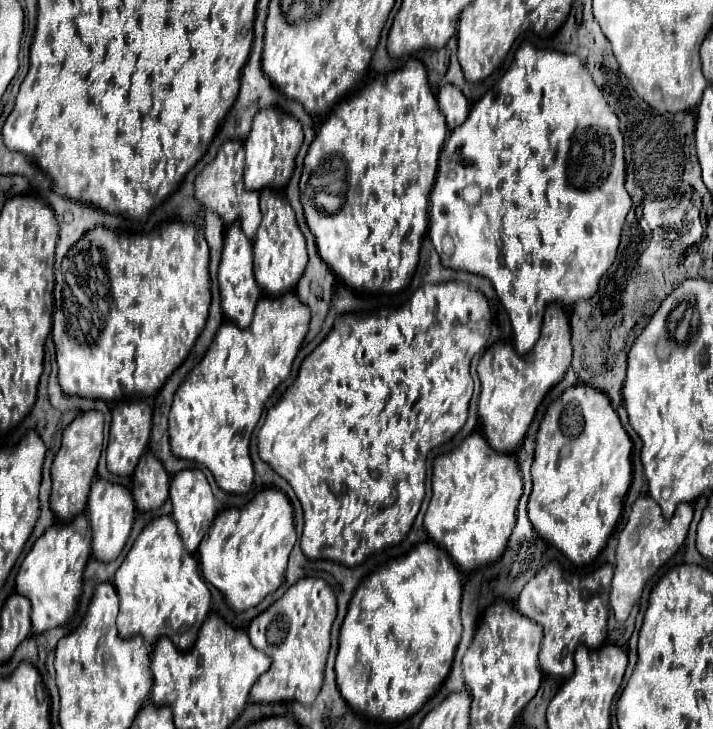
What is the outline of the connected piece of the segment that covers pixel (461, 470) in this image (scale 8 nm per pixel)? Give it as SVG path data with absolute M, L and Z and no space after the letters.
M478 432L470 434L456 450L434 460L432 500L424 516L424 528L464 570L496 562L508 544L516 522L516 506L522 496L522 474L508 454L498 454Z

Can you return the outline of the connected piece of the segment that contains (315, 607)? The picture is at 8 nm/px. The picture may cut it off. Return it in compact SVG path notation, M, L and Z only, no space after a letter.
M302 578L290 586L280 600L250 622L248 636L256 648L272 658L270 670L256 680L250 692L252 702L300 702L312 704L324 682L324 668L330 652L330 630L336 618L336 594L320 578Z

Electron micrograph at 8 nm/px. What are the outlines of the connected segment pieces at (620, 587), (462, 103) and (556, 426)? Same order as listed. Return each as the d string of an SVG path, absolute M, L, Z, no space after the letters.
M640 496L632 504L632 512L628 518L628 524L624 526L618 548L616 548L616 568L614 568L614 580L612 580L612 592L610 592L610 606L614 610L614 616L618 622L626 622L630 610L640 600L640 594L644 590L644 584L648 578L666 562L670 560L678 548L682 546L688 526L692 522L692 506L690 504L678 504L674 510L674 516L666 520L662 516L662 510L656 500L650 496Z
M446 84L438 90L438 106L440 106L442 114L446 116L446 124L450 130L458 128L470 112L470 104L468 104L466 96L454 84Z
M572 386L554 400L536 434L536 458L532 464L532 494L528 498L528 518L536 532L560 548L574 564L592 562L606 546L622 514L622 502L632 484L632 442L620 424L608 396L592 386Z

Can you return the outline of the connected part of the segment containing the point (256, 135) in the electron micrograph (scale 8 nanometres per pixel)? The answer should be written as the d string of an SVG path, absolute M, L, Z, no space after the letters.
M262 108L254 116L252 130L244 142L244 148L246 148L244 184L246 184L246 188L256 190L256 192L260 192L264 188L282 190L294 172L294 160L302 146L302 140L304 140L302 124L294 116L290 116L278 108Z

